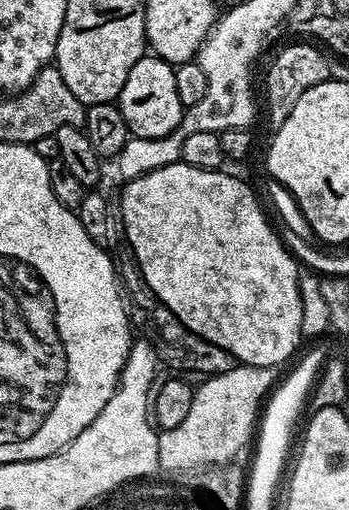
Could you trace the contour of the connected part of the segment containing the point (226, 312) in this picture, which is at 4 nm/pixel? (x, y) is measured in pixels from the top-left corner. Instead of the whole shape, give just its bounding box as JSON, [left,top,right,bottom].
[118,163,302,368]

